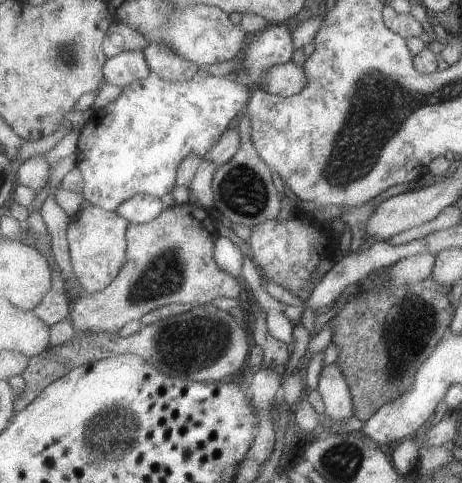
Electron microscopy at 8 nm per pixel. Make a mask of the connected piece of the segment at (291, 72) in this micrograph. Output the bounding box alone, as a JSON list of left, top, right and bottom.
[261,62,308,97]

